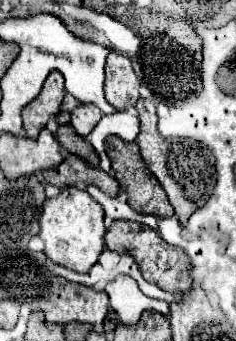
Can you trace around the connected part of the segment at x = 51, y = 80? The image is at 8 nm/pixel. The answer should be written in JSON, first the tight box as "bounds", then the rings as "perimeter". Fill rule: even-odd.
{"bounds":[23,70,63,138],"perimeter":[[[55,70],[47,76],[39,96],[23,108],[23,128],[29,138],[37,138],[39,130],[47,124],[47,120],[59,112],[63,94],[63,76],[59,76]]]}

